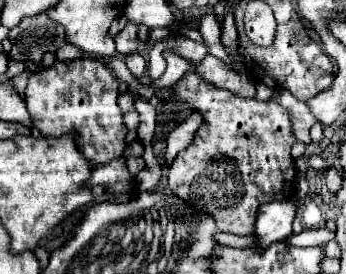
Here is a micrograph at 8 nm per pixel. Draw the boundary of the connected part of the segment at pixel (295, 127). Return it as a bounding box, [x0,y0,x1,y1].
[272,90,314,144]

